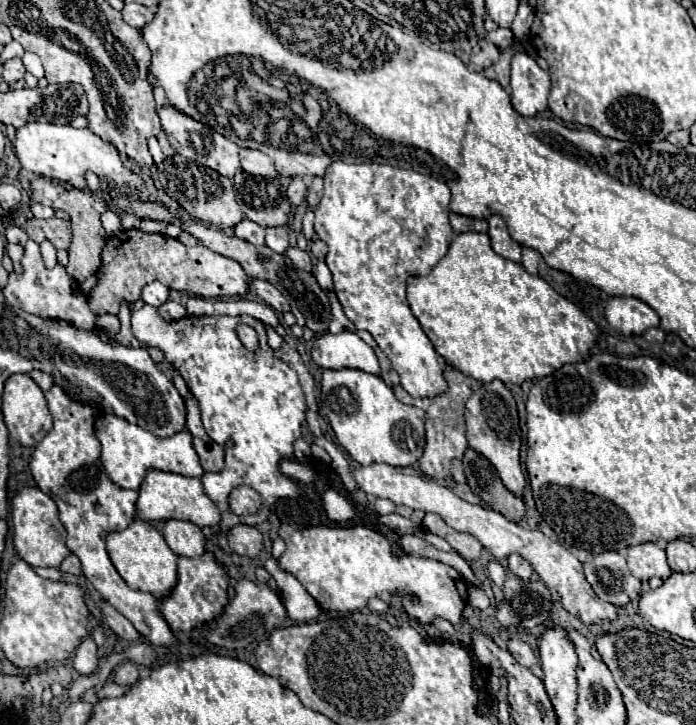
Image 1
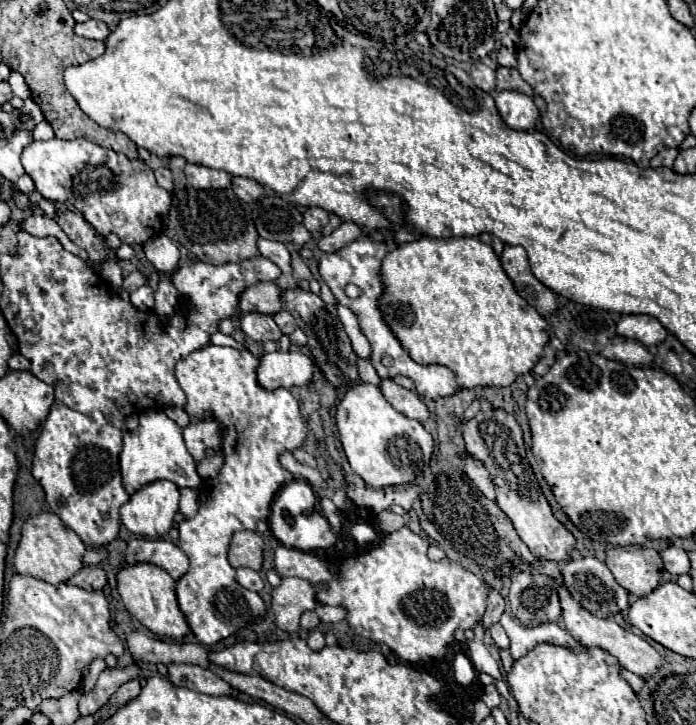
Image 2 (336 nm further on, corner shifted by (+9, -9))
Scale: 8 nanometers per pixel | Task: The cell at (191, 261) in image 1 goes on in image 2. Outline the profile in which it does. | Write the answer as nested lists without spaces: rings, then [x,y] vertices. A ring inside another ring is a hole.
[[[261,282],[251,284],[241,292],[241,300],[237,302],[243,314],[247,312],[261,312],[261,314],[275,314],[281,310],[281,296],[275,282]]]

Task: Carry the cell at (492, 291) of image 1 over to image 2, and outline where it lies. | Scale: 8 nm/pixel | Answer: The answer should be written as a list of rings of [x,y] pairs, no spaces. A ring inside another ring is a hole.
[[[419,238],[415,242],[407,242],[397,246],[393,252],[389,252],[383,258],[383,282],[385,282],[385,294],[379,300],[379,306],[383,310],[383,316],[387,320],[387,324],[391,326],[391,330],[395,332],[395,336],[401,340],[401,344],[405,346],[405,350],[411,354],[411,358],[417,364],[441,364],[447,366],[455,372],[457,376],[457,384],[461,388],[479,388],[479,386],[493,386],[493,388],[505,388],[509,384],[515,382],[517,376],[527,374],[533,370],[533,366],[537,364],[537,360],[543,356],[543,348],[545,344],[551,340],[551,324],[533,308],[529,306],[515,290],[513,280],[505,274],[505,270],[501,268],[501,262],[497,258],[497,254],[493,252],[491,246],[483,244],[477,238]]]

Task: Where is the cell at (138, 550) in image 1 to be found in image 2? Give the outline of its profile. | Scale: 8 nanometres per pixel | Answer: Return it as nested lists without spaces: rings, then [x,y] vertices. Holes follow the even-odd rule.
[[[149,562],[121,566],[117,572],[117,592],[121,596],[121,602],[129,610],[129,614],[133,614],[153,634],[167,636],[167,638],[183,638],[185,634],[189,634],[185,616],[177,606],[175,580],[163,568]]]

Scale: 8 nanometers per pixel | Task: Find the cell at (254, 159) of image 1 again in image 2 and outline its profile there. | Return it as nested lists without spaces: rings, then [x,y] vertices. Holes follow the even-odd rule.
[[[233,178],[233,192],[245,202],[259,200],[265,194],[261,184],[257,184],[255,180],[249,180],[249,178]]]

